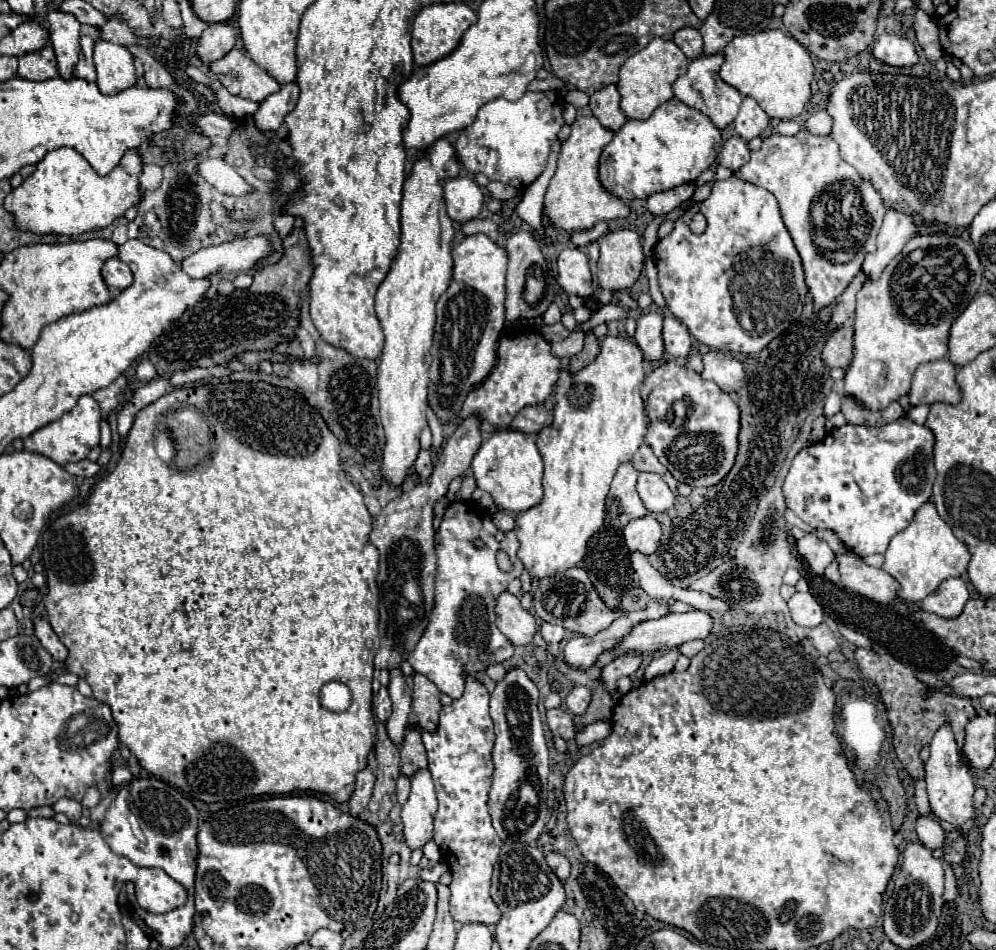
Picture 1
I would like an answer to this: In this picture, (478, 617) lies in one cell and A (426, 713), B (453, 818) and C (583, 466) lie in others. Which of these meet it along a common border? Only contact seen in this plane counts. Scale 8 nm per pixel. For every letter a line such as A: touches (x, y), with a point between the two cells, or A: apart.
A: touches (430, 680)
B: touches (464, 684)
C: touches (518, 549)

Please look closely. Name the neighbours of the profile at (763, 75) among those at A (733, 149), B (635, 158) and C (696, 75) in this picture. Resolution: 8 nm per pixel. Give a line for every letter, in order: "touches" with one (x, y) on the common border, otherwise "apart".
A: apart
B: apart
C: touches (724, 80)

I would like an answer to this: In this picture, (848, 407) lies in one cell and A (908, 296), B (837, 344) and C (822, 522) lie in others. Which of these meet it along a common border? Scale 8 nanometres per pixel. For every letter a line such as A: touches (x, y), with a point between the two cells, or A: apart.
A: touches (865, 404)
B: apart
C: touches (876, 426)

